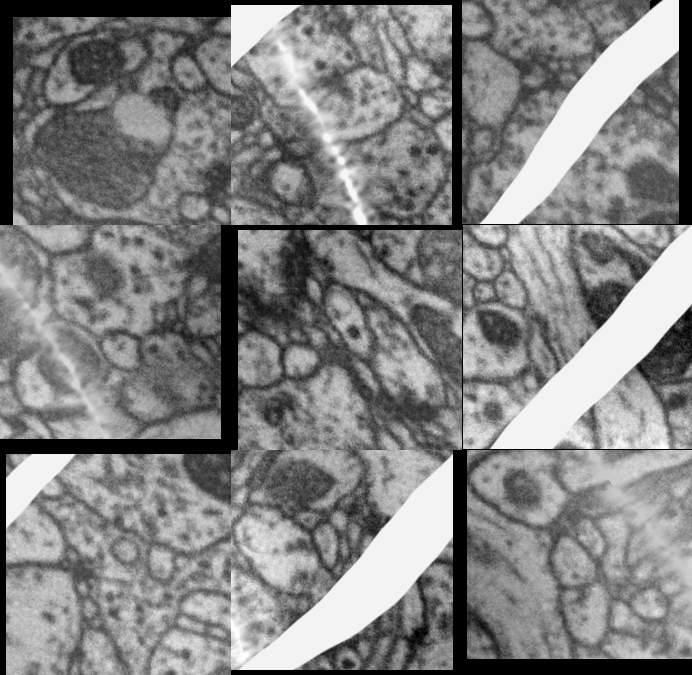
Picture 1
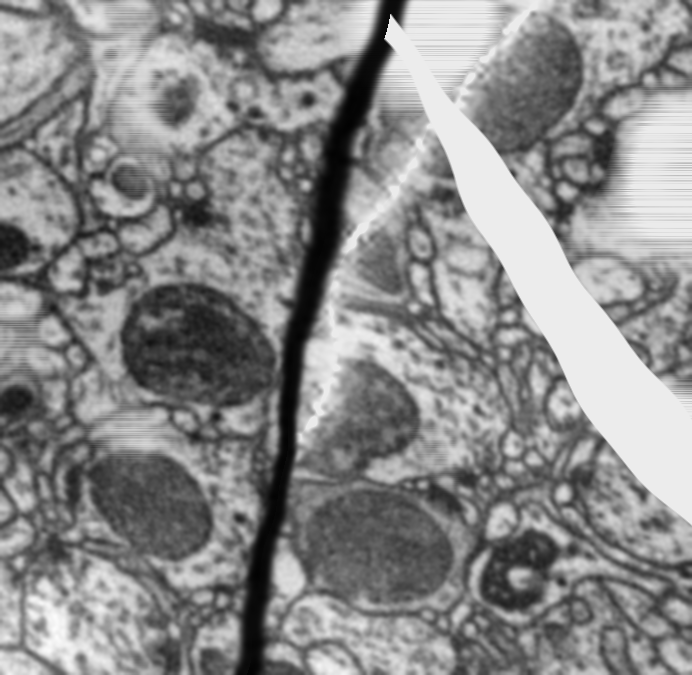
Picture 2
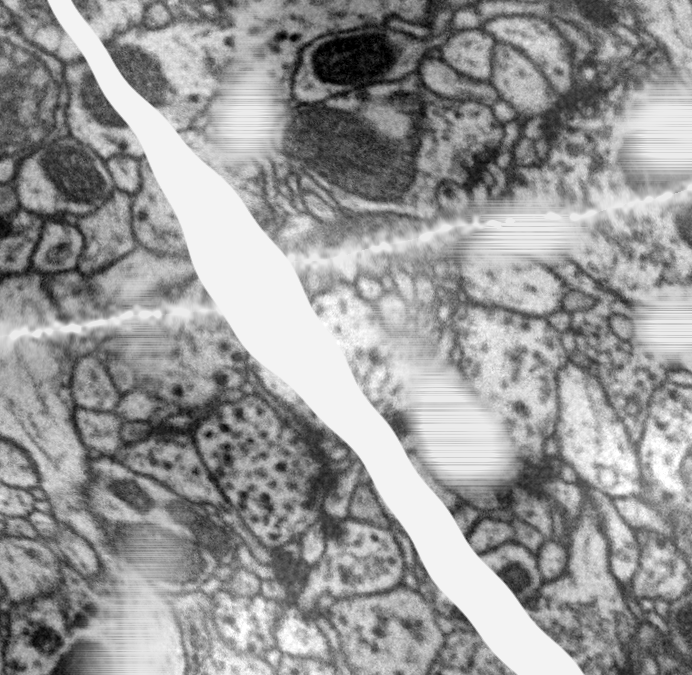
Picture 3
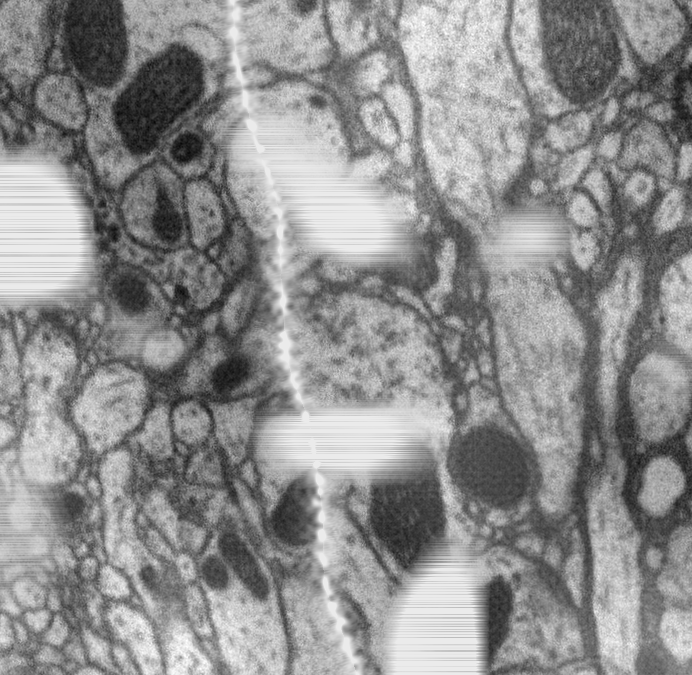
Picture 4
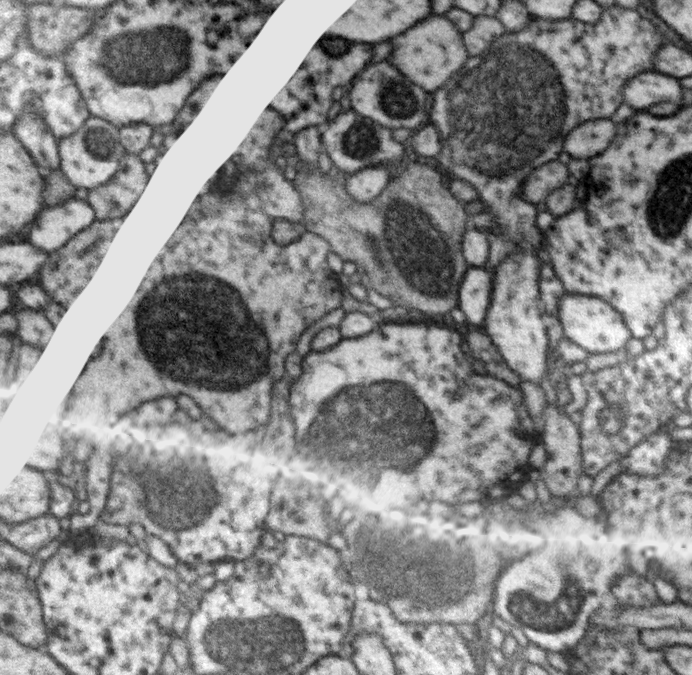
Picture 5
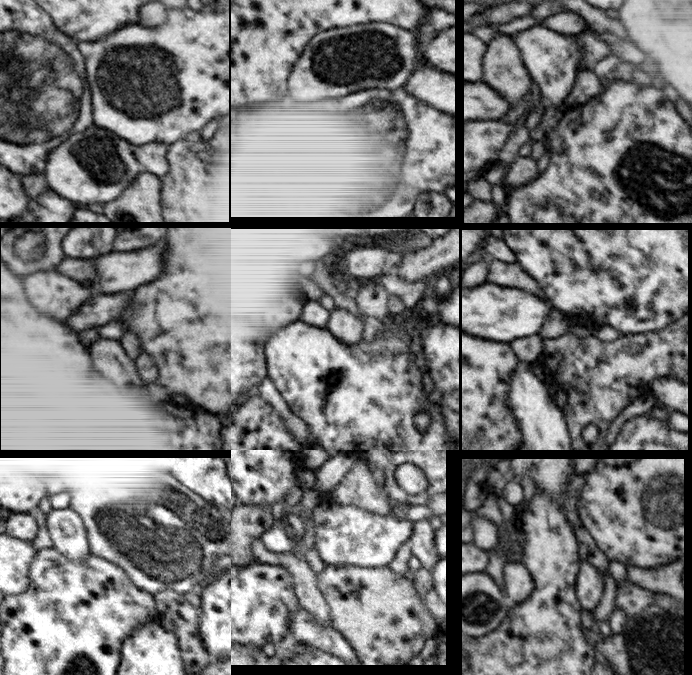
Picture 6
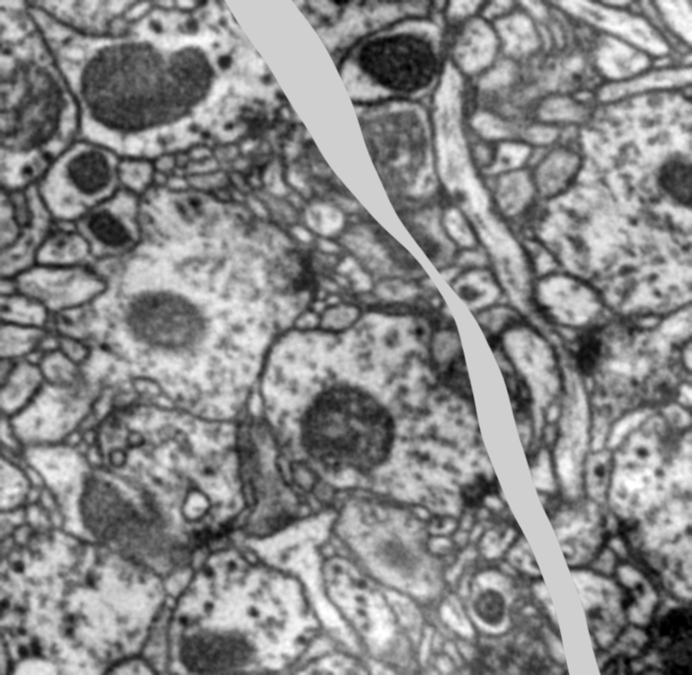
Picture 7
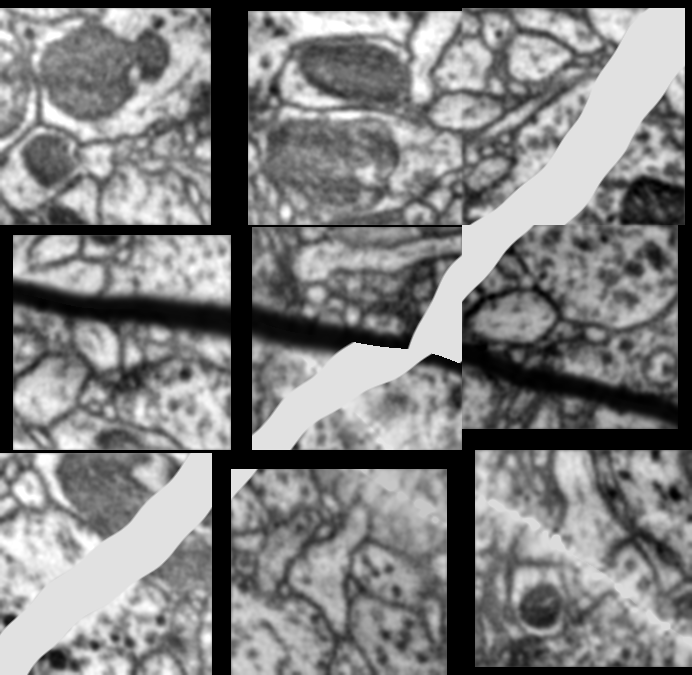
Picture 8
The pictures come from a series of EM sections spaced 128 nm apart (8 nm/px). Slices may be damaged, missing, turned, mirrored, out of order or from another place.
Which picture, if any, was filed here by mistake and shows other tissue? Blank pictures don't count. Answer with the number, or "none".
4

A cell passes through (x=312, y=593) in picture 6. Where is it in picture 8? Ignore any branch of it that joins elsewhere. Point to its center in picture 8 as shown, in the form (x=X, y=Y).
(x=349, y=668)

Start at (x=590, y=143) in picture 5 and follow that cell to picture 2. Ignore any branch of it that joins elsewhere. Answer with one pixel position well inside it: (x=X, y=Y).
(x=626, y=101)

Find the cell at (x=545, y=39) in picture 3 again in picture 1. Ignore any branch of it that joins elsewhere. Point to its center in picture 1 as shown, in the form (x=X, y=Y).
(x=466, y=17)

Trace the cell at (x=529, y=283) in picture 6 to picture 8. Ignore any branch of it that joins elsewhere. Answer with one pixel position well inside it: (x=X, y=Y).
(x=310, y=263)

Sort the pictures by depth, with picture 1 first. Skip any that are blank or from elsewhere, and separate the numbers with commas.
1, 3, 6, 8, 7, 5, 2

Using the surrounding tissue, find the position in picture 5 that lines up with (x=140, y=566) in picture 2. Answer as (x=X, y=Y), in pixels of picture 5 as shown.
(x=153, y=551)

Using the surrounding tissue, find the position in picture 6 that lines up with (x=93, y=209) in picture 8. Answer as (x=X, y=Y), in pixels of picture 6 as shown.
(x=153, y=203)

